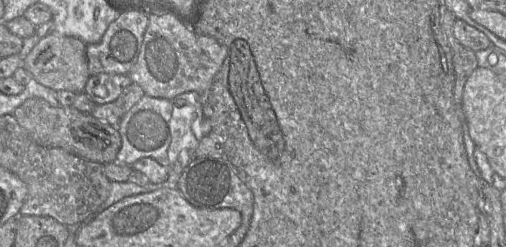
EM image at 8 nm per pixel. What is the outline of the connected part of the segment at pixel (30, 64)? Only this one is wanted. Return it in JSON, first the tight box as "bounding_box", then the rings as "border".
{"bounding_box":[22,33,90,94],"border":[[[52,33],[41,38],[31,52],[22,60],[22,66],[43,86],[53,90],[66,90],[75,94],[84,92],[90,77],[86,44],[78,38]]]}

